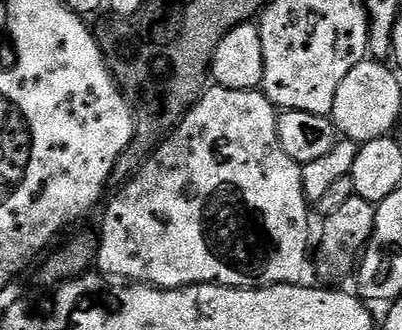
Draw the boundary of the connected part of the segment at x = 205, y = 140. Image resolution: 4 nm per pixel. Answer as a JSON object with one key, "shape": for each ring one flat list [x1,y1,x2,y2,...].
{"shape":[[218,85,208,86,207,90,203,92,191,112,188,113,183,122,163,140,162,143,156,147,155,151,142,167,118,188,119,191,111,199,111,204,107,207,107,212,103,215,103,232,98,232,97,238,99,240,99,253,97,256,97,267,104,276,114,277,119,281,130,281,132,283,141,283,149,287,161,287,164,289,174,289,177,287,195,287,199,283,218,283,221,287,272,287,273,285,285,285,286,283,304,282,303,274,307,271,307,242,311,239,311,215,309,204,307,202,307,194,303,191,303,169,300,163,293,161,293,157,289,157,289,153,285,153,285,149,281,149,281,141,277,141,277,121,279,116,275,104,268,101,267,96,263,94,262,90,256,89,254,91,238,91,237,89,225,89]]}

